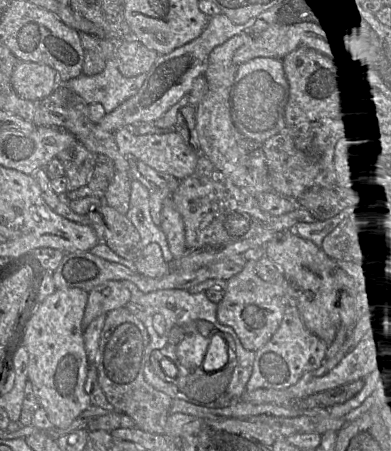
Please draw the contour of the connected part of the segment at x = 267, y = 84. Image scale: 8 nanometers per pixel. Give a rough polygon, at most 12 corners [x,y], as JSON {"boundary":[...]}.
{"boundary":[[282,61],[237,67],[232,122],[261,145],[286,128]]}

